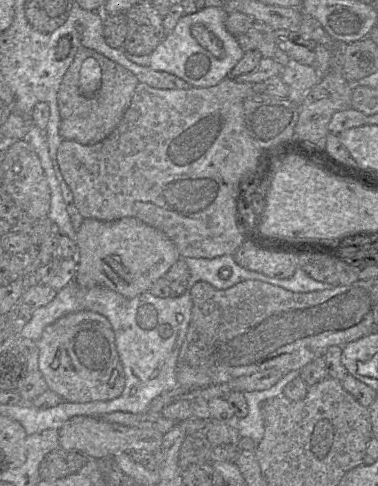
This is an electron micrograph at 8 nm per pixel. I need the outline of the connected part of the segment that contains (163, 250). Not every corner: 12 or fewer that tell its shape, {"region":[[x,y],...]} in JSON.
{"region":[[135,217],[84,218],[84,288],[148,292],[181,257]]}

